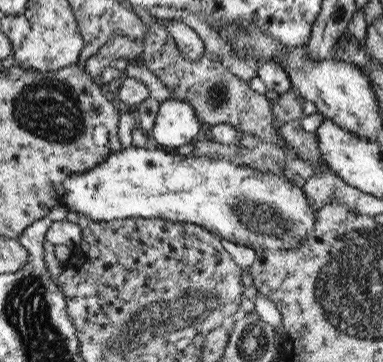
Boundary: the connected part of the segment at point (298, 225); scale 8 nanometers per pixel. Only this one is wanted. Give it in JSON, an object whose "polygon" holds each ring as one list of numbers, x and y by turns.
{"polygon":[[129,146,109,154,102,163,83,174,70,175,58,190,58,203,63,204,66,211,69,208,96,222,135,216,192,223,215,236,240,243,256,252,293,249,310,236,316,223,316,209,310,206,304,191,283,174,261,173,251,167,233,165,225,158,174,154,163,147]]}

